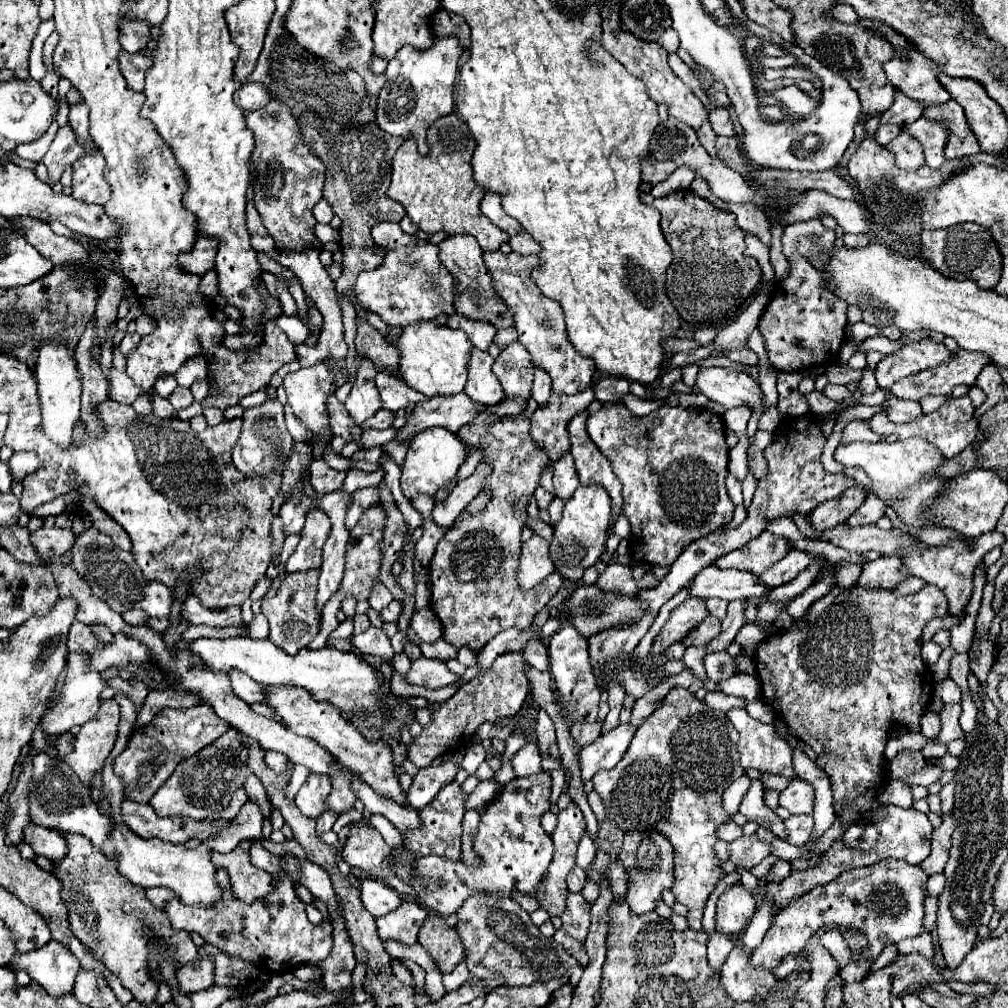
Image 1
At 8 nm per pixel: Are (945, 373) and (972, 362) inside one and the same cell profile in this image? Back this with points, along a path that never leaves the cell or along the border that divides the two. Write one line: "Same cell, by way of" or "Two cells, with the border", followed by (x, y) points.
Same cell, by way of (959, 368)

